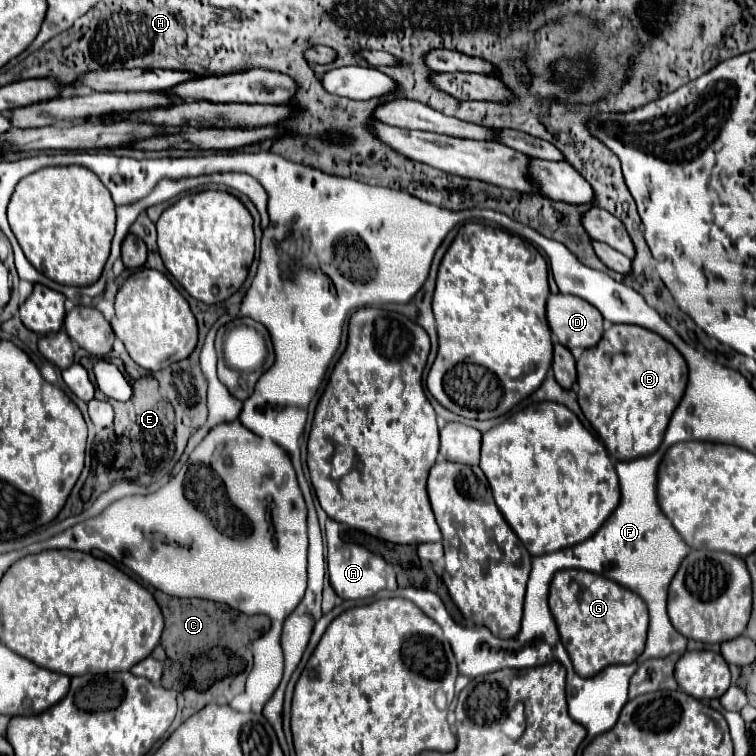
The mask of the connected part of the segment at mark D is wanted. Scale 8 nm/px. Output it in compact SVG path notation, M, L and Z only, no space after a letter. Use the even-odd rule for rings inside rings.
M551 294L547 298L547 322L551 332L569 350L589 348L603 334L603 316L577 296Z

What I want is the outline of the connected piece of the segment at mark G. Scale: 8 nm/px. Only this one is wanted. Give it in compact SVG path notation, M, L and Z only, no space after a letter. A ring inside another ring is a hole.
M559 570L551 580L549 608L579 676L595 676L611 664L631 664L643 652L649 622L647 606L635 592L605 576L587 570Z

